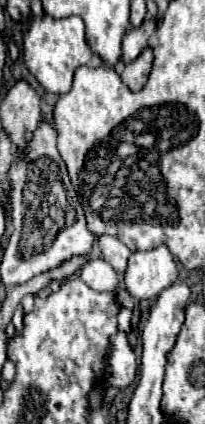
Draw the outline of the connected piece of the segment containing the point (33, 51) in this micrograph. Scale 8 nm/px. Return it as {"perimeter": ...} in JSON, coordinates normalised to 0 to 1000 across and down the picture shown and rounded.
{"perimeter":[[[249,38],[161,42],[112,75],[112,142],[180,193],[259,222],[317,222],[346,208],[356,170],[385,156],[493,156],[493,137],[444,123],[415,99],[415,57],[385,38],[337,38],[268,47]]]}

